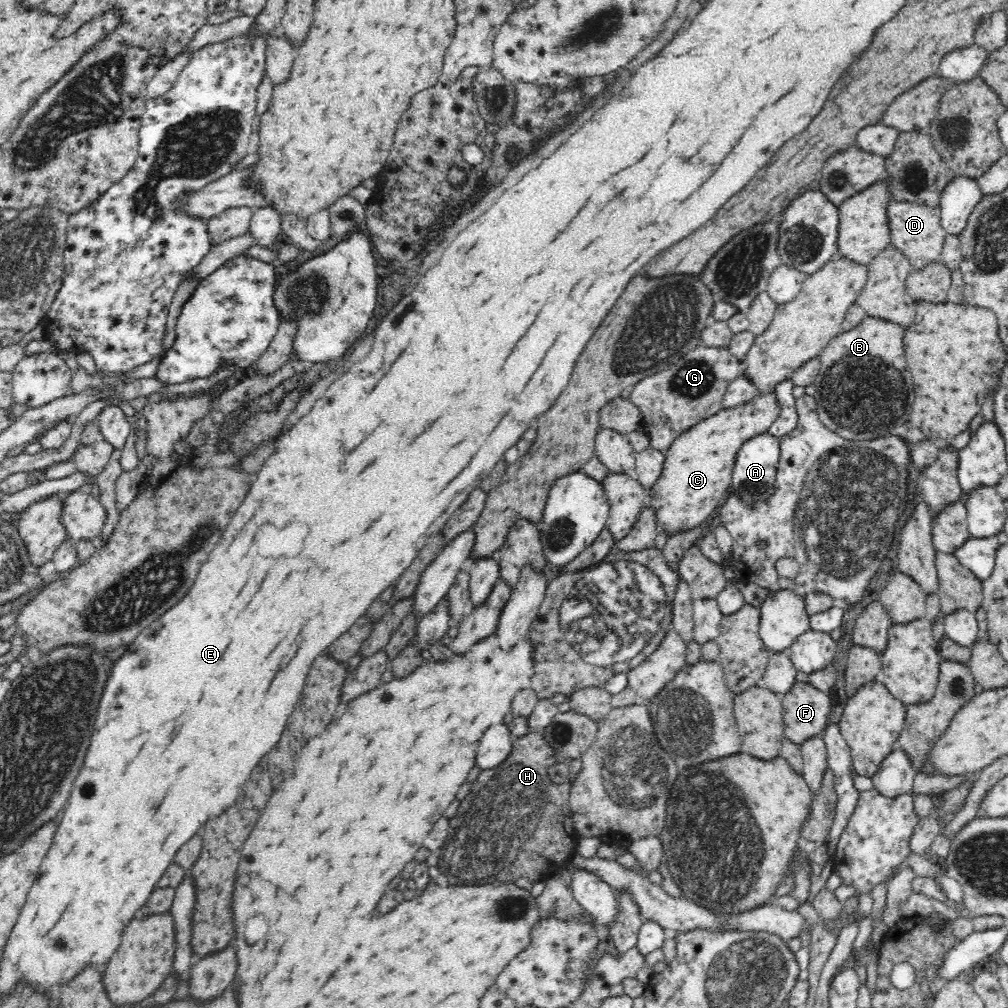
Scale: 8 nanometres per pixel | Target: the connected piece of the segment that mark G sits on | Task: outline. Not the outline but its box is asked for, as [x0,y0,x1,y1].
[630,345,743,452]

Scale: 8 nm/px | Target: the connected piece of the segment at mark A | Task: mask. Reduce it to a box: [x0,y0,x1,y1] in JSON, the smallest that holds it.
[730,432,780,506]

